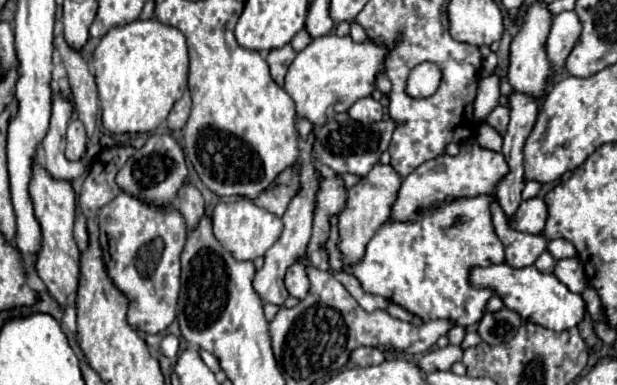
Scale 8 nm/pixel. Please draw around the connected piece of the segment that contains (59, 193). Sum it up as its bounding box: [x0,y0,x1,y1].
[30,164,80,308]

